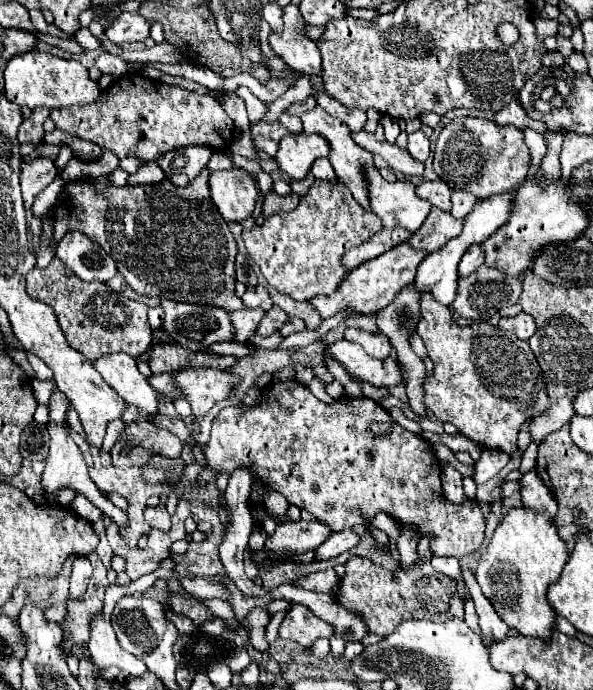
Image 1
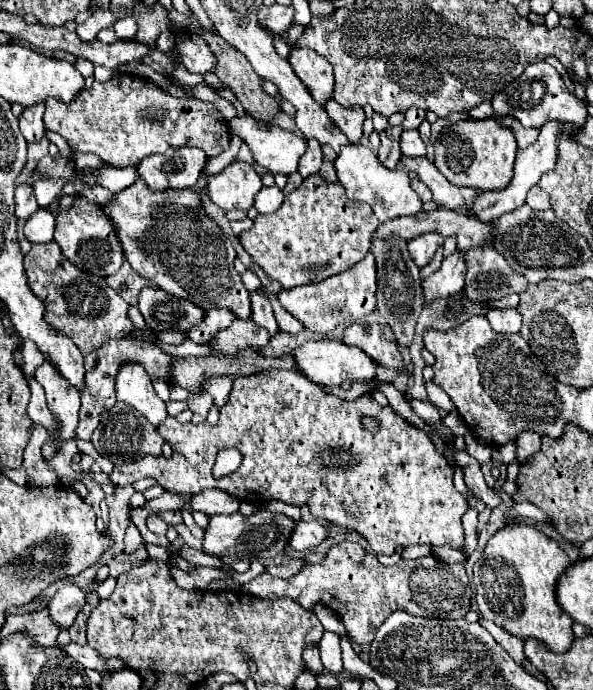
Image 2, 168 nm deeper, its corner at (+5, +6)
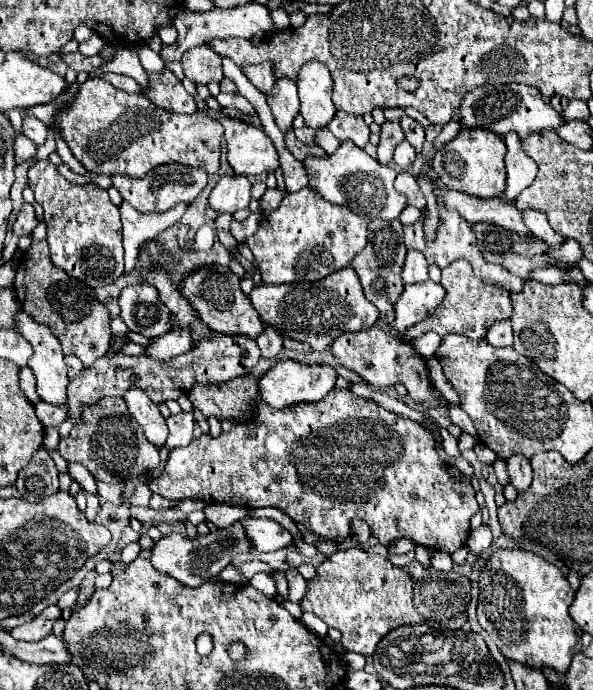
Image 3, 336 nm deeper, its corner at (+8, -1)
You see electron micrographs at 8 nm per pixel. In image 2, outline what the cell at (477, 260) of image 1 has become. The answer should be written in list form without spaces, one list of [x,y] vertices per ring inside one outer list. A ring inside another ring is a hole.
[[[460,251],[450,255],[448,259],[442,261],[442,267],[426,277],[422,281],[422,297],[424,297],[424,307],[432,305],[438,299],[450,297],[458,291],[464,289],[464,277],[466,277],[466,265],[462,261]]]

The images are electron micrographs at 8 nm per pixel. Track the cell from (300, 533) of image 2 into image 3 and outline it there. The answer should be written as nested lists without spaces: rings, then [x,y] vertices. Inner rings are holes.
[[[249,516],[241,520],[241,524],[245,526],[247,538],[259,552],[275,552],[291,544],[291,532],[271,518],[251,518]]]

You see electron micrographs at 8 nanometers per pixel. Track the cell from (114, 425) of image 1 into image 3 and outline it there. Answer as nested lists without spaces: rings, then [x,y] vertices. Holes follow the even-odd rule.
[[[131,388],[123,396],[131,416],[143,426],[145,436],[151,444],[163,446],[167,438],[167,424],[165,418],[161,416],[159,408],[155,402],[149,400],[149,396],[141,388]]]

